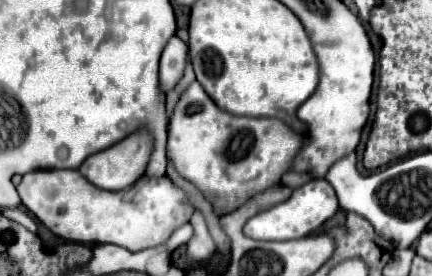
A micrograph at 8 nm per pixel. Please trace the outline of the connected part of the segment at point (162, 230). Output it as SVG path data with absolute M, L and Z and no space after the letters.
M35 170L23 176L17 192L27 210L55 236L83 244L117 244L131 252L161 246L179 226L187 224L195 212L189 194L169 176L143 176L135 186L109 192L87 182L79 176L79 170Z

